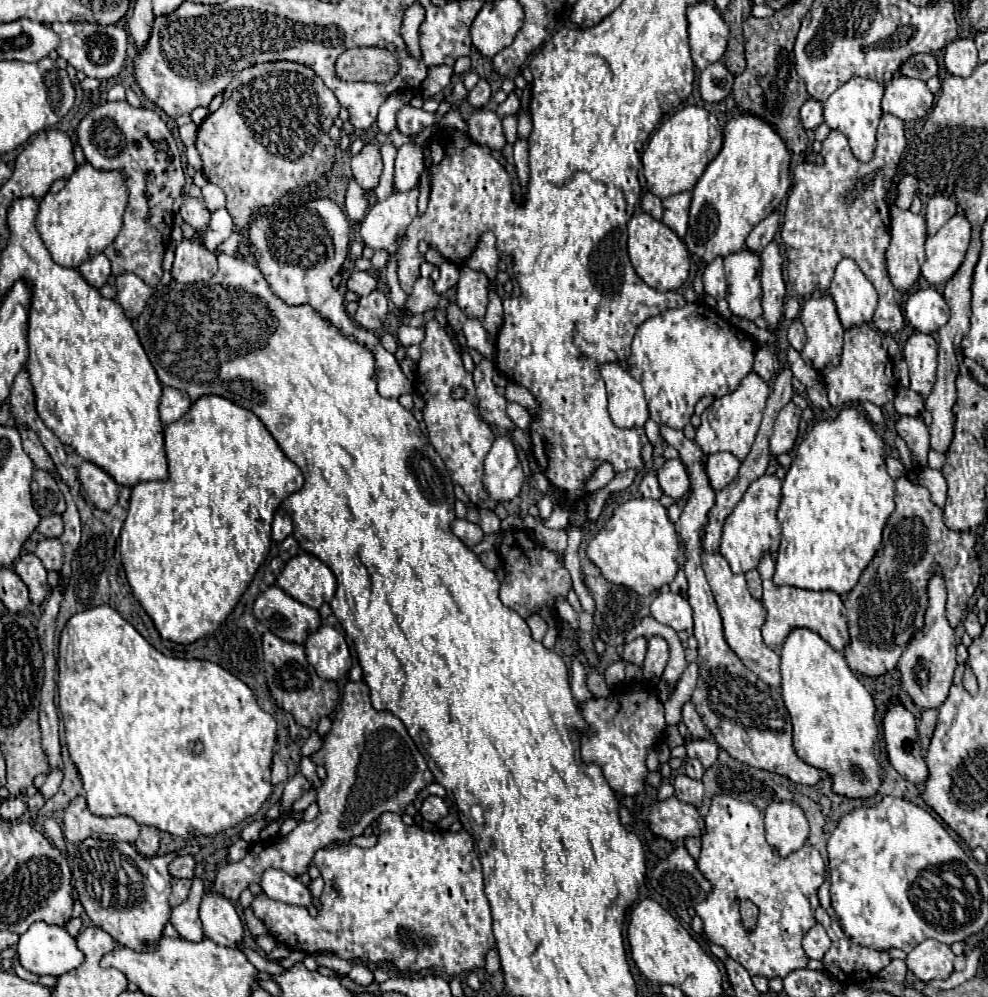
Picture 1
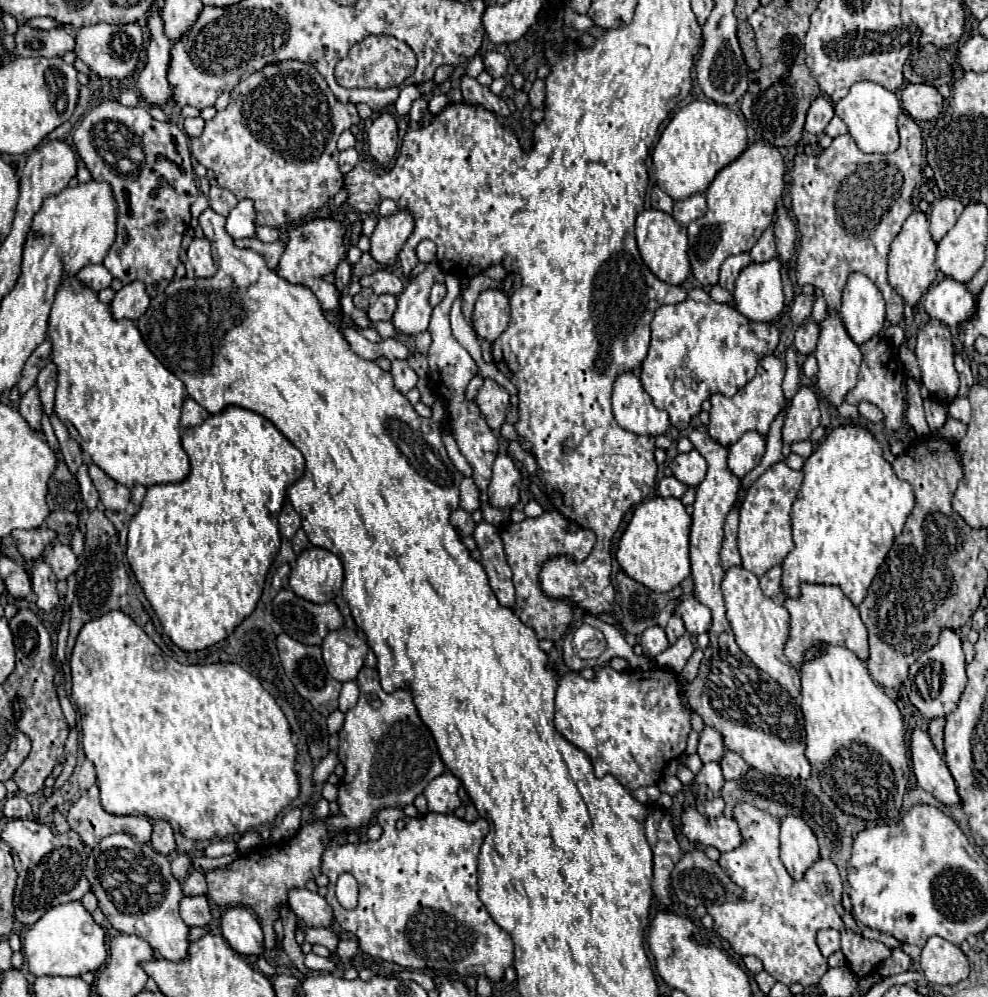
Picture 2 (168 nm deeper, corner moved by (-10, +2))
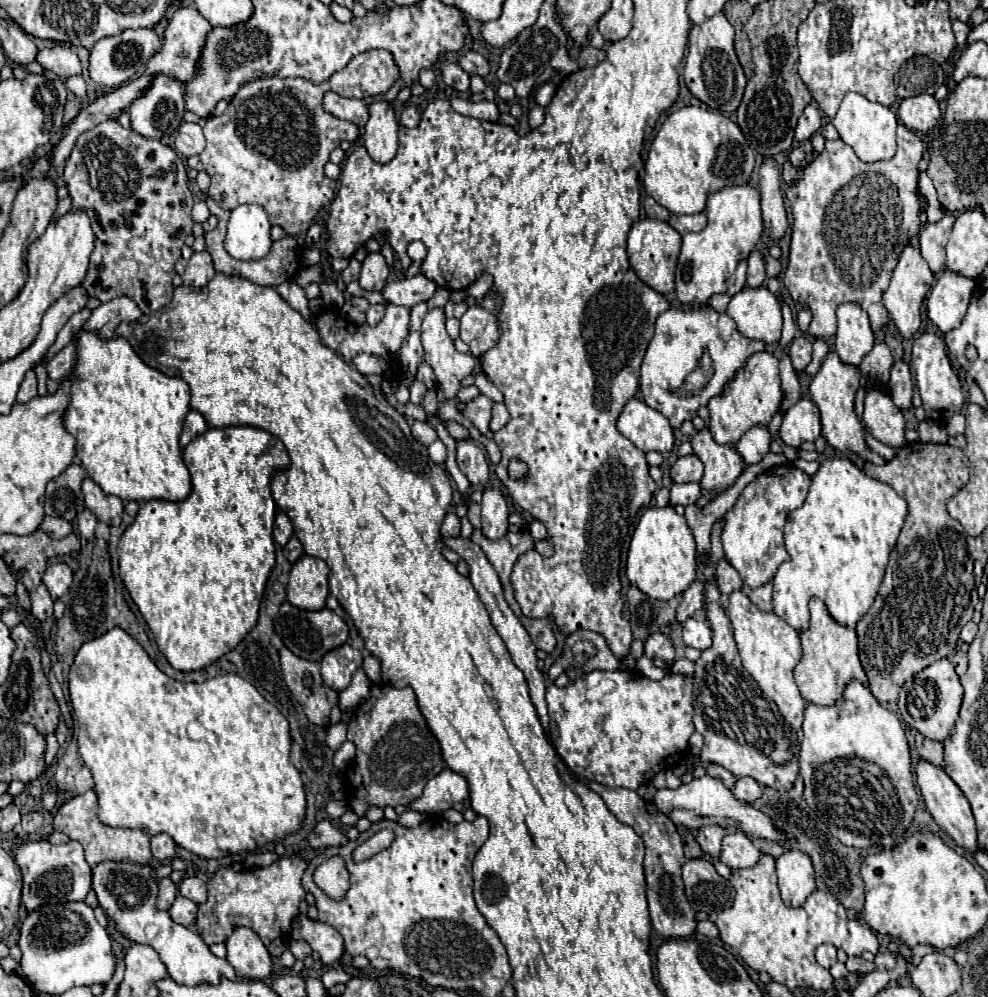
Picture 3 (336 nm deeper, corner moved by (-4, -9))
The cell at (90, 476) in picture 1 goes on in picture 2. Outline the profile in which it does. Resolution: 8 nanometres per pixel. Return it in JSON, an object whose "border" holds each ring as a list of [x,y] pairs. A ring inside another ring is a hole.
{"border":[[[89,464],[89,476],[91,476],[91,480],[99,492],[99,500],[103,502],[103,506],[107,510],[121,512],[127,508],[127,504],[131,500],[131,492],[127,486],[109,478],[97,464]]]}

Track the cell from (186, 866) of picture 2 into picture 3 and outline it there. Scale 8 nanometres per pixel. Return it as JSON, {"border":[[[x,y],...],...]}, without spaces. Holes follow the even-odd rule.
{"border":[[[161,879],[159,881],[159,893],[157,893],[157,903],[155,903],[155,907],[157,909],[169,909],[171,907],[171,903],[175,901],[175,897],[177,897],[177,887],[175,887],[175,883],[171,881],[171,879]]]}

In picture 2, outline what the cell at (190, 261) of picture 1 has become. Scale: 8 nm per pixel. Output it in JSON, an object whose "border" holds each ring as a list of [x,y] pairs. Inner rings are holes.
{"border":[[[193,238],[191,246],[187,248],[185,268],[187,268],[187,278],[211,278],[217,272],[207,238]]]}

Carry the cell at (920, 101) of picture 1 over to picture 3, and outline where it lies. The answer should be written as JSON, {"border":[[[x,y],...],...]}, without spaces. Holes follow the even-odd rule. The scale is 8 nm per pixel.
{"border":[[[921,93],[917,97],[903,99],[899,105],[899,119],[913,131],[927,133],[941,121],[941,109],[933,95]]]}

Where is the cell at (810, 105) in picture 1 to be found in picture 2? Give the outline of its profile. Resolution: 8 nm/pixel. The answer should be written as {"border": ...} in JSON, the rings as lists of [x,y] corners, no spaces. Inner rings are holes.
{"border":[[[819,96],[809,112],[807,112],[807,122],[805,122],[805,130],[813,132],[813,134],[823,134],[823,130],[827,128],[827,124],[833,118],[833,102],[827,96]]]}

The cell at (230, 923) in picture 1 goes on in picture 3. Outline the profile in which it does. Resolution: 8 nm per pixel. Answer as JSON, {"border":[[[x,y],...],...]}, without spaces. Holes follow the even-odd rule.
{"border":[[[237,927],[227,939],[227,961],[241,979],[269,979],[273,971],[271,953],[257,933],[249,927]]]}

